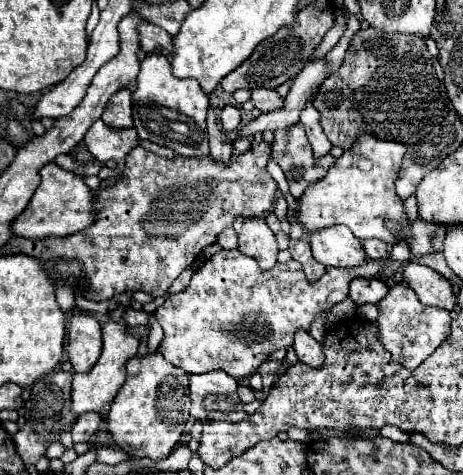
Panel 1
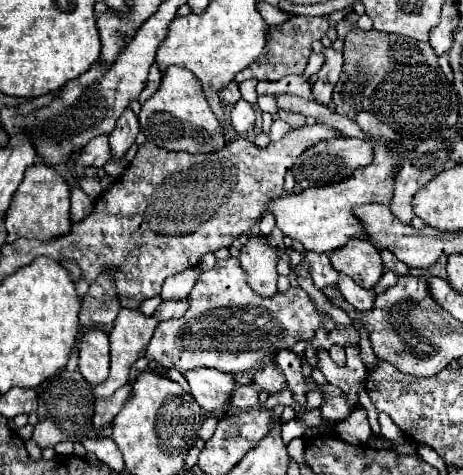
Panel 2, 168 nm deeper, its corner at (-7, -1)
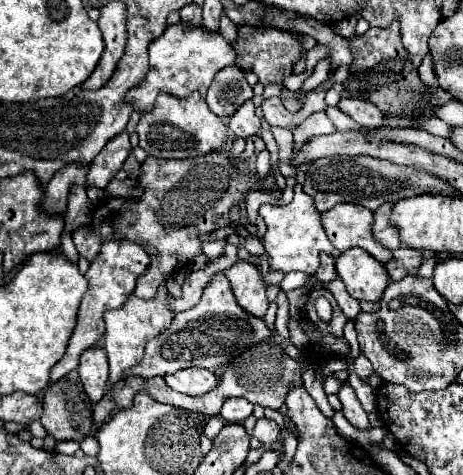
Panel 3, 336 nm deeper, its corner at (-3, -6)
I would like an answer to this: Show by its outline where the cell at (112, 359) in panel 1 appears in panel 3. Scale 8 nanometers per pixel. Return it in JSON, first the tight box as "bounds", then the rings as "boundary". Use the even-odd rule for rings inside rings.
{"bounds":[104,293,174,383],"boundary":[[[134,293],[128,295],[126,303],[120,309],[114,311],[106,311],[104,315],[104,323],[106,323],[106,339],[104,339],[104,349],[108,353],[108,361],[110,361],[110,383],[116,383],[122,375],[122,371],[126,371],[128,367],[134,367],[144,353],[144,345],[154,339],[156,335],[160,335],[162,331],[166,331],[174,319],[172,309],[168,307],[172,301],[172,295],[166,295],[160,299],[160,295],[156,295],[154,299],[146,301],[136,297]]]}

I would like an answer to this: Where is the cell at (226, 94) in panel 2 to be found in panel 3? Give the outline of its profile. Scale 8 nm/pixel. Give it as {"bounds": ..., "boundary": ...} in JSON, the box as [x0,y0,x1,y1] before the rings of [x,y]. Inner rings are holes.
{"bounds":[206,65,252,117],"boundary":[[[228,65],[216,73],[206,93],[206,103],[218,117],[232,117],[244,101],[252,99],[252,95],[244,71],[238,65]]]}

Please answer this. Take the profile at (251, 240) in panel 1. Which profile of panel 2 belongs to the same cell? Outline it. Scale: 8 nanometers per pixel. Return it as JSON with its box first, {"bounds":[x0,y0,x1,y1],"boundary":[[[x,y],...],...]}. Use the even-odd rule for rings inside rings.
{"bounds":[240,236,278,294],"boundary":[[[250,236],[242,246],[240,264],[244,264],[244,270],[248,270],[248,284],[252,286],[252,290],[256,290],[256,294],[276,294],[278,248],[268,242],[268,236]]]}

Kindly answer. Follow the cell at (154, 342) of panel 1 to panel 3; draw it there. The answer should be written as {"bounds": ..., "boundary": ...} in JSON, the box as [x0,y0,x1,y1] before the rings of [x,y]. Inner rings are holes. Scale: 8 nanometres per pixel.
{"bounds":[220,399,252,423],"boundary":[[[228,399],[228,403],[224,403],[220,411],[220,417],[226,423],[240,423],[252,415],[252,409],[252,403],[248,403],[246,399]]]}

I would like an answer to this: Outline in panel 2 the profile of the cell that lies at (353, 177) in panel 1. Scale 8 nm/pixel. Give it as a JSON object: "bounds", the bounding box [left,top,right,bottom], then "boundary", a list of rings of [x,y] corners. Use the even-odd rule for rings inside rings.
{"bounds":[270,112,406,252],"boundary":[[[360,112],[356,116],[356,122],[362,128],[362,132],[366,132],[370,136],[370,142],[374,144],[372,164],[356,168],[342,182],[334,182],[324,188],[314,186],[314,188],[302,190],[300,194],[284,194],[282,198],[278,198],[276,202],[270,204],[270,212],[276,216],[276,226],[282,230],[282,234],[290,236],[292,240],[302,242],[306,250],[330,252],[330,250],[344,246],[344,242],[350,236],[368,240],[368,236],[364,232],[364,224],[354,214],[354,208],[362,206],[362,204],[370,204],[370,202],[390,206],[390,202],[392,202],[394,172],[398,170],[402,156],[406,154],[406,150],[402,148],[402,142],[400,142],[400,134],[388,130],[388,126],[384,126],[380,120],[372,118],[372,114]]]}

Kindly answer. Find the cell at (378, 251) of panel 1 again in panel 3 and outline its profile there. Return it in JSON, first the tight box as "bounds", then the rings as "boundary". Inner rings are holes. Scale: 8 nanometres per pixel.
{"bounds":[386,247,422,281],"boundary":[[[400,247],[392,253],[392,259],[386,263],[386,271],[388,271],[392,281],[400,281],[406,275],[416,275],[420,265],[422,265],[422,253],[420,251]]]}

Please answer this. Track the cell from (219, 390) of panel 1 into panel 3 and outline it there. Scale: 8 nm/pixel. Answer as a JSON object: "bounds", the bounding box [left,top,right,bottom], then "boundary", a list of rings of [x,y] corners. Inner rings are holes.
{"bounds":[164,367,218,395],"boundary":[[[188,367],[188,369],[180,369],[176,373],[168,373],[168,375],[164,375],[164,381],[172,389],[176,389],[180,393],[188,393],[188,395],[204,395],[218,383],[218,379],[212,371],[198,369],[198,367]]]}

